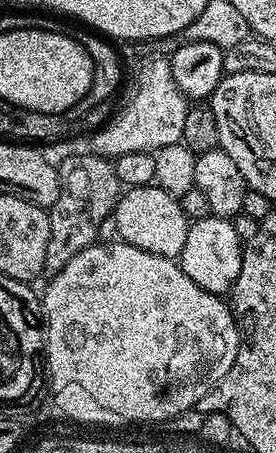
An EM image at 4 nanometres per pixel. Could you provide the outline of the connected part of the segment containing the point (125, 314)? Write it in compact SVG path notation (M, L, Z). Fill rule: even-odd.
M120 240L98 241L94 245L83 248L83 252L75 256L75 260L68 262L50 278L53 279L50 280L45 294L43 290L40 295L43 311L43 350L47 355L47 368L71 370L67 372L65 394L87 394L89 402L93 402L93 414L89 414L89 418L109 418L109 428L117 428L117 418L137 418L137 402L145 402L145 394L153 394L153 390L157 390L157 386L161 386L165 378L185 378L185 374L193 370L193 362L197 362L197 354L217 354L217 366L227 366L229 369L233 367L233 361L243 339L232 309L227 305L224 297L199 288L199 284L195 284L195 280L191 280L191 276L187 276L187 272L183 272L174 259L143 252L143 248L135 248ZM169 324L203 324L205 328L201 328L201 334L219 334L219 342L153 342L153 334L169 334Z

